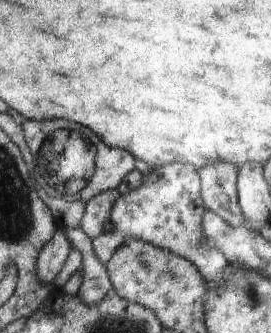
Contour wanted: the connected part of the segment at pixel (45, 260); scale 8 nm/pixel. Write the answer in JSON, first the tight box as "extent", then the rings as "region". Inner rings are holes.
{"extent":[37,232,72,283],"region":[[[56,232],[55,239],[44,245],[37,261],[37,275],[42,282],[52,283],[60,266],[71,253],[72,245],[63,232]]]}

